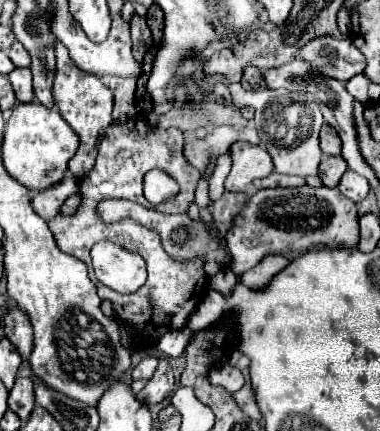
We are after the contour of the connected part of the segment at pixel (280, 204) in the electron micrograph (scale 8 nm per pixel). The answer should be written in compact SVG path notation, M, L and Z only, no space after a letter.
M308 185L296 189L262 189L256 191L246 209L234 217L230 231L226 233L226 243L232 253L232 273L240 277L244 271L252 269L264 255L270 253L304 253L314 247L356 247L360 241L358 229L358 209L356 205L346 199L338 189L318 187L312 189Z

